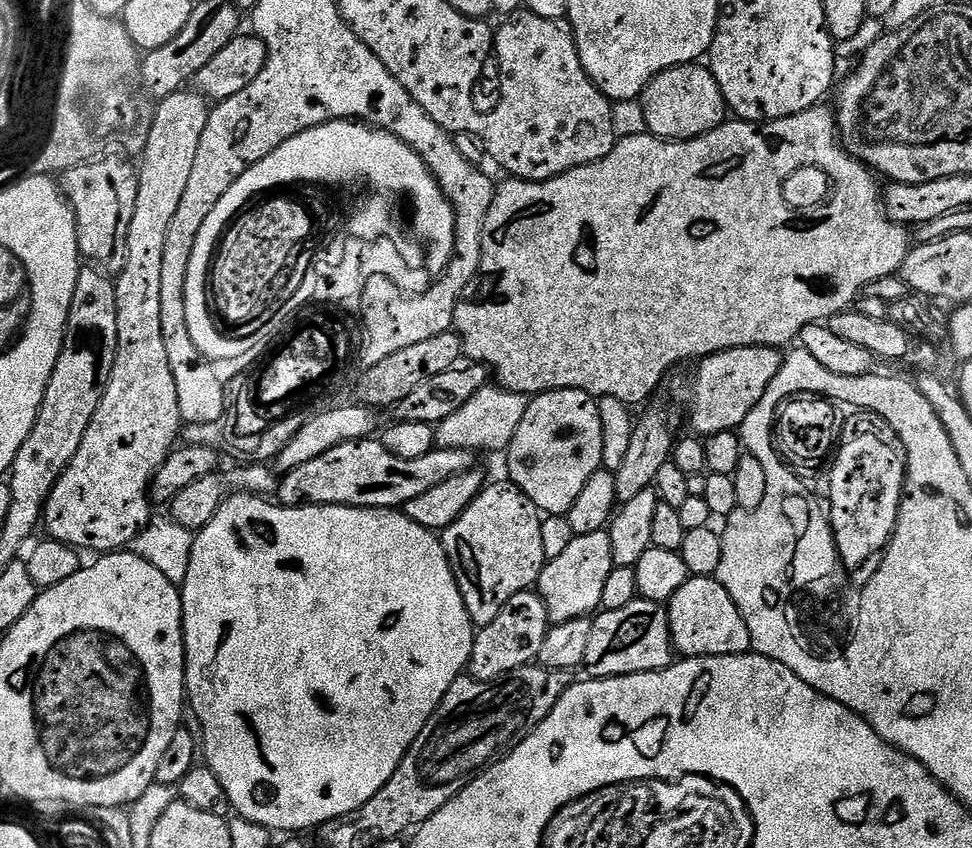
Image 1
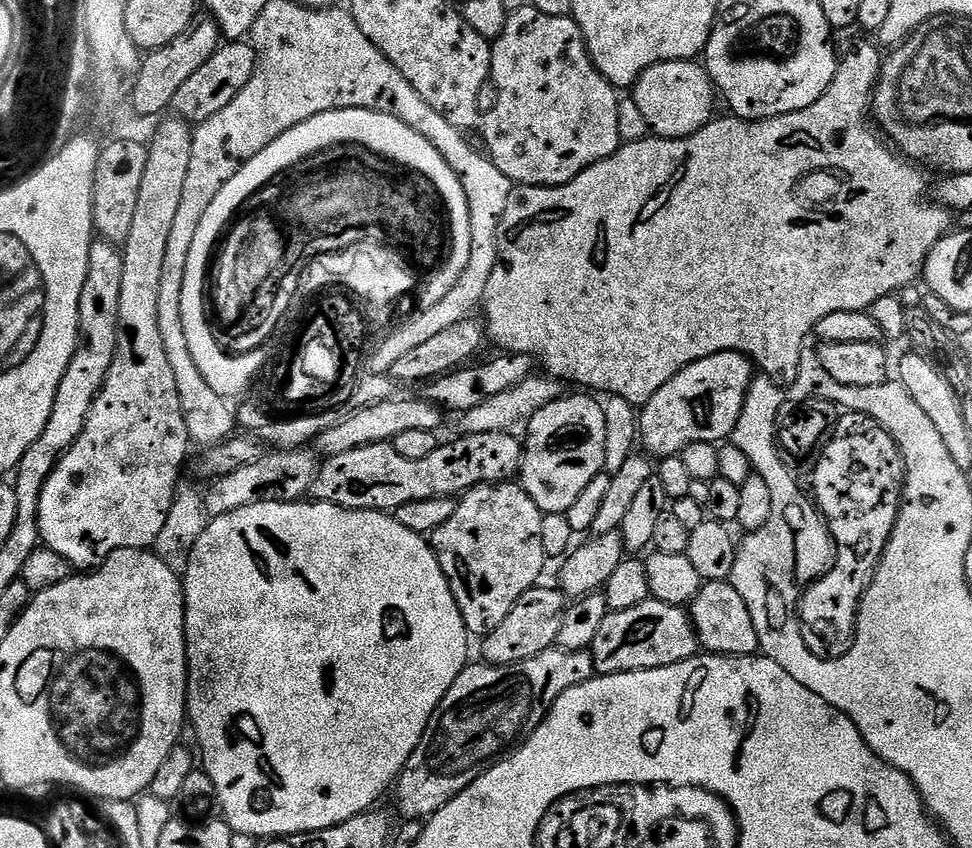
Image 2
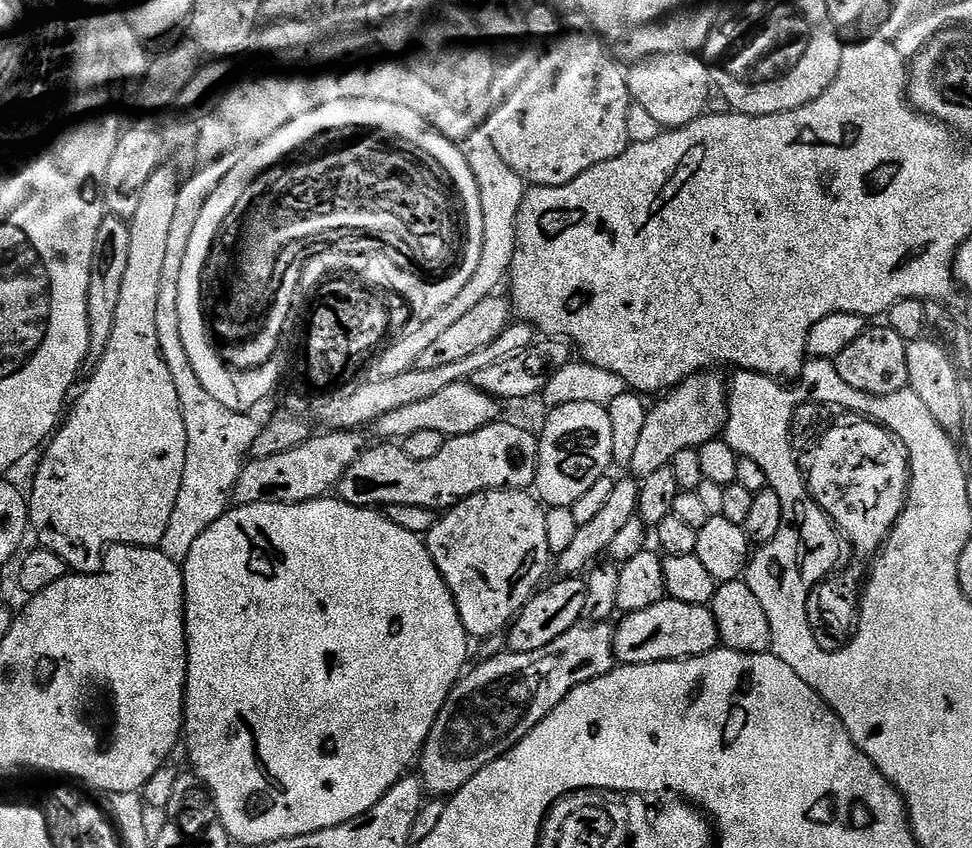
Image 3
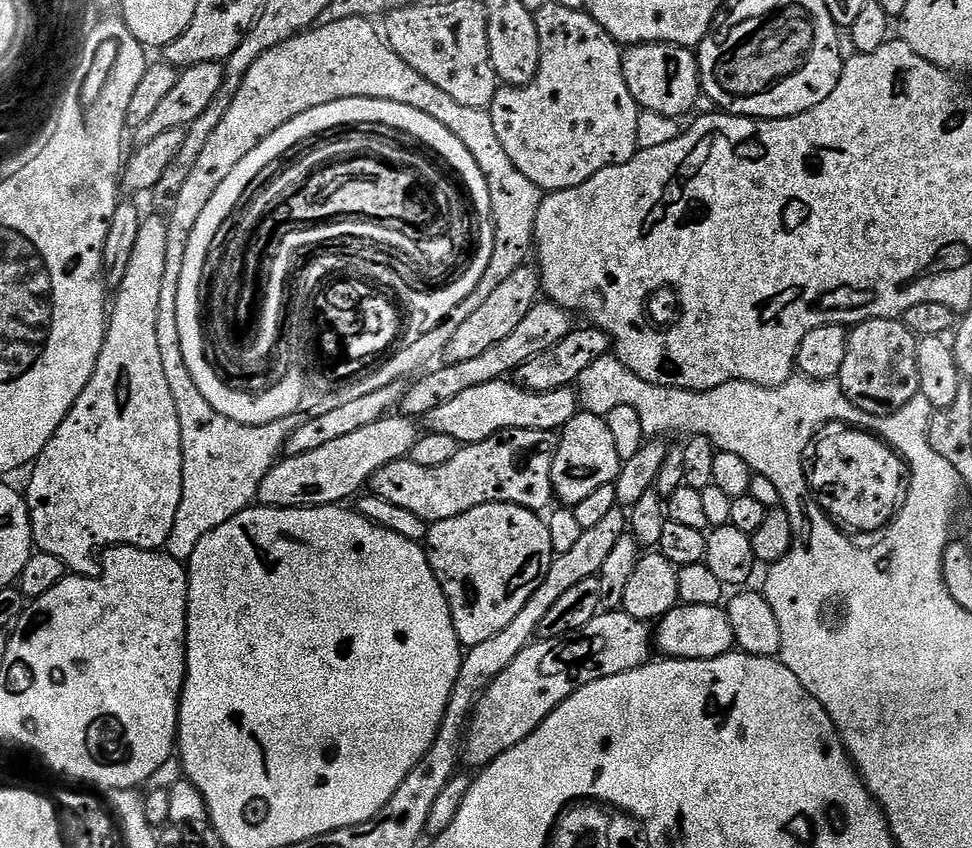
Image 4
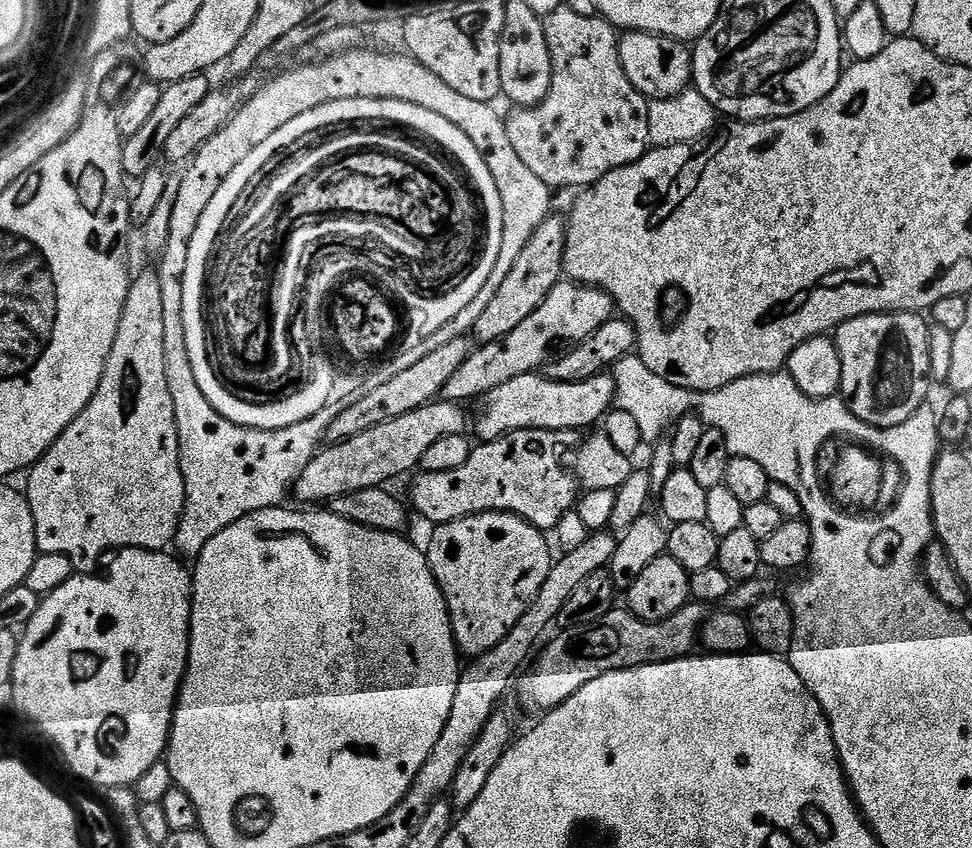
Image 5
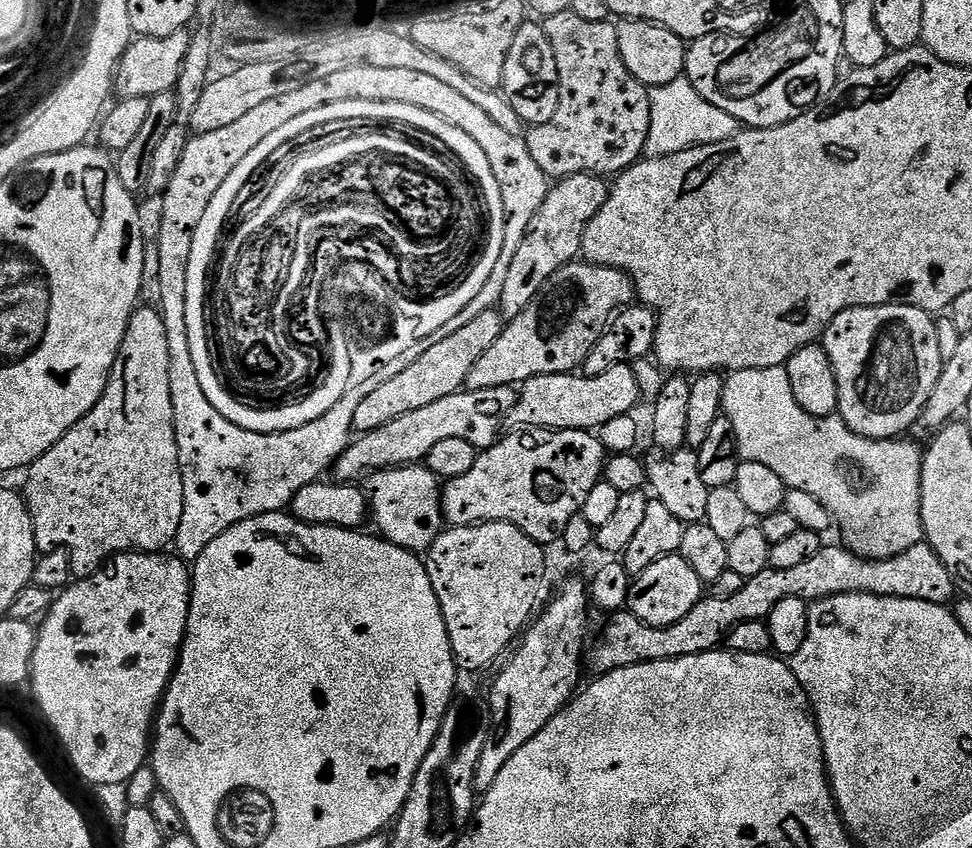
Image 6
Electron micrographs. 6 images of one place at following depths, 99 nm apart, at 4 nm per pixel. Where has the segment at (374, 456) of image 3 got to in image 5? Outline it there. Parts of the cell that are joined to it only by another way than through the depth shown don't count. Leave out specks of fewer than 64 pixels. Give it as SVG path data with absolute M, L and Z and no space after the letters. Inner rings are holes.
M527 428L526 430L518 430L517 432L511 432L510 434L506 434L505 436L500 436L497 438L497 440L490 440L487 442L480 442L473 447L472 452L470 453L469 457L466 458L466 462L462 464L462 466L458 466L457 469L454 470L445 470L442 473L428 473L425 472L423 474L418 475L416 481L412 484L412 504L411 507L414 509L416 507L416 512L420 516L425 516L426 519L429 520L429 525L435 526L437 524L445 524L446 522L454 522L458 518L466 518L467 516L473 516L474 514L482 514L483 512L509 512L510 514L514 514L515 516L520 516L522 519L524 519L526 522L530 522L532 525L534 525L535 528L541 529L541 530L554 530L558 526L558 522L561 520L566 513L573 511L574 505L578 499L578 484L577 481L574 479L573 473L569 471L569 469L566 467L565 461L564 464L562 461L560 461L560 455L563 454L564 448L569 448L569 450L575 449L578 444L578 439L576 440L577 433L575 431L569 430L567 432L547 432L546 430L542 430L541 428Z

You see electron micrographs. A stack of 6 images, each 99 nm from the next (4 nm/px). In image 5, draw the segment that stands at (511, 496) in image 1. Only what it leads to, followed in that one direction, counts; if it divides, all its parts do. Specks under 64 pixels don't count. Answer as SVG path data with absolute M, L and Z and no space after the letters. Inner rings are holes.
M509 512L474 514L454 522L437 524L431 531L432 541L426 547L428 565L446 598L456 647L465 657L481 656L486 650L498 646L506 634L510 634L514 622L526 614L538 590L542 590L542 582L546 582L546 574L550 574L554 563L549 537L547 540L541 529Z

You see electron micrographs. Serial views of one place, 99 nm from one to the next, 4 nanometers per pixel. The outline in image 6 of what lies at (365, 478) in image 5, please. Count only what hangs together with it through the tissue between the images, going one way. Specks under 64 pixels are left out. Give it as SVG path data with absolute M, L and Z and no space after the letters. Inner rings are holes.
M506 386L473 392L461 390L450 394L450 398L442 398L439 402L432 403L431 406L421 406L420 409L413 410L411 414L406 414L402 418L394 418L394 422L386 422L386 426L378 430L357 435L348 445L348 449L336 459L335 479L340 482L360 482L384 468L402 468L405 464L420 464L426 460L430 450L437 446L438 442L443 442L448 438L462 438L463 441L470 442L471 446L477 450L492 448L502 435L500 427L503 426L504 420L506 424L506 417L516 405L517 395L515 387L507 388Z

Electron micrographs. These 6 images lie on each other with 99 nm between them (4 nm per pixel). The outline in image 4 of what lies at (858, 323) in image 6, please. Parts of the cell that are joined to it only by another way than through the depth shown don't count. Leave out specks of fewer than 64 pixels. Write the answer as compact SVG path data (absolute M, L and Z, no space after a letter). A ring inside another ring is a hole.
M899 319L894 320L867 320L855 325L848 333L848 345L846 346L846 359L842 362L842 370L838 377L838 383L854 402L862 410L866 410L875 416L888 416L898 411L910 398L920 395L920 379L918 378L918 338Z

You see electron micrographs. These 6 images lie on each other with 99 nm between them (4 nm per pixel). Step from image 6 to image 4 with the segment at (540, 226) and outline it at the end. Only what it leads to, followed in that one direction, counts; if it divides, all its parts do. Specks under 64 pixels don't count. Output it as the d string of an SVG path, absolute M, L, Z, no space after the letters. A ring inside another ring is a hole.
M525 266L514 270L514 274L510 274L510 278L506 278L506 282L502 282L490 293L487 302L472 317L466 318L466 322L462 322L462 326L458 326L454 338L450 338L450 342L446 345L442 357L443 363L467 362L469 358L474 358L485 350L490 350L490 346L498 346L498 342L502 342L502 338L510 335L522 323L522 318L526 318L526 314L530 314L532 307L538 303L541 292L540 274L535 267Z

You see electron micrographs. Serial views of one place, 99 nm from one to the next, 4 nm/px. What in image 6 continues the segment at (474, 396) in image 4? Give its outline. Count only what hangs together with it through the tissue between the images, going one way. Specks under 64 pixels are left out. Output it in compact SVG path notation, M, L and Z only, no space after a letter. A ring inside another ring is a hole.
M619 364L601 376L585 376L583 374L546 374L538 378L530 378L525 384L519 385L516 405L510 413L517 429L525 428L582 428L585 430L599 430L603 424L610 422L610 418L627 416L633 411L636 403L641 403L640 387L636 381L634 370L628 364Z

